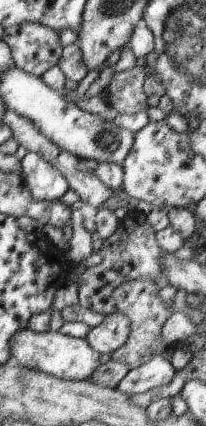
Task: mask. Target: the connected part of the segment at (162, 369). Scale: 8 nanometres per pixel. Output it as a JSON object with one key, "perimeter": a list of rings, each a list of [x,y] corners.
{"perimeter":[[[154,355],[141,365],[129,369],[123,379],[117,384],[122,394],[133,398],[137,394],[145,393],[153,388],[167,385],[175,375],[169,359],[161,355]]]}

